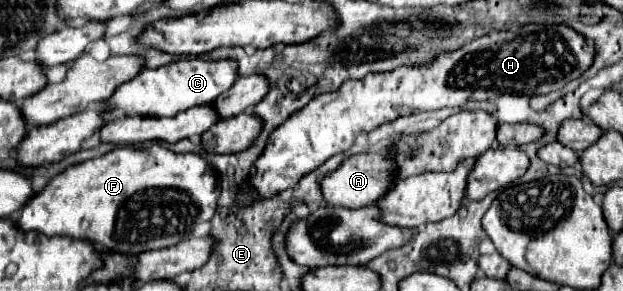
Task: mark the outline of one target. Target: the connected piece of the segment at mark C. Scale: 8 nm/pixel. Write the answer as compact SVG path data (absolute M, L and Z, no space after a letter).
M180 59L158 69L144 69L132 81L120 85L116 93L108 99L108 109L122 109L128 115L140 117L174 117L194 105L208 105L220 93L228 91L238 79L236 59Z

